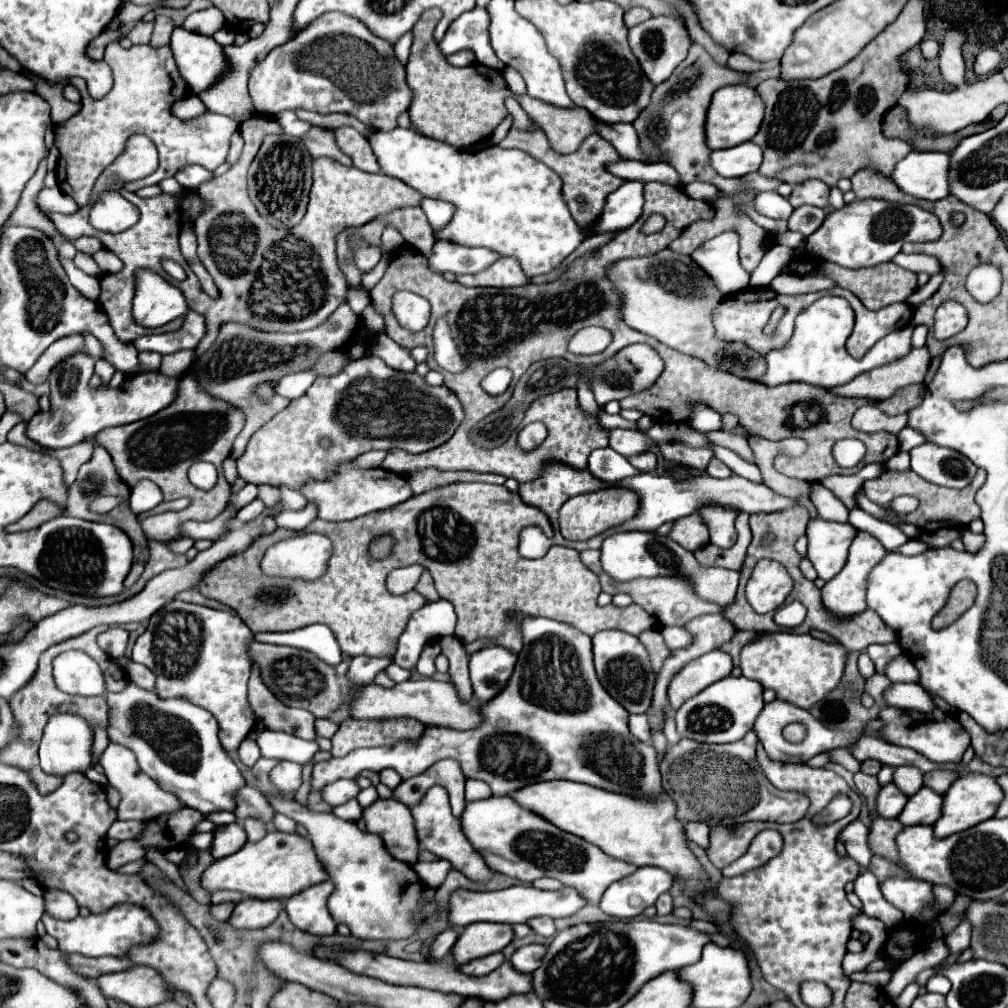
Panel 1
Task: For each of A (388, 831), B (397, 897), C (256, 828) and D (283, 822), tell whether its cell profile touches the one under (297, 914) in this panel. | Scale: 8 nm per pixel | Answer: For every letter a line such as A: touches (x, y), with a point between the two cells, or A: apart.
A: apart
B: touches (327, 900)
C: apart
D: apart

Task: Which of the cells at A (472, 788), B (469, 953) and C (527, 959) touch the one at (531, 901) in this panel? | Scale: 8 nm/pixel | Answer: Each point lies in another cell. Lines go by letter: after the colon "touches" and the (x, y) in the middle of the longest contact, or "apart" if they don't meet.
A: apart
B: touches (487, 921)
C: apart

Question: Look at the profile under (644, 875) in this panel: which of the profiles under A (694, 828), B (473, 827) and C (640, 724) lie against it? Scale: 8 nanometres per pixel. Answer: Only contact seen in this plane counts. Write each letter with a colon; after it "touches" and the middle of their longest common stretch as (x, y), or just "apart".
A: apart
B: touches (615, 882)
C: apart

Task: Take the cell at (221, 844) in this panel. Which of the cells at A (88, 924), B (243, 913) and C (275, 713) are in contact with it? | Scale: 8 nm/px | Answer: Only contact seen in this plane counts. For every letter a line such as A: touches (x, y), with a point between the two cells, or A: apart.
A: apart
B: apart
C: apart

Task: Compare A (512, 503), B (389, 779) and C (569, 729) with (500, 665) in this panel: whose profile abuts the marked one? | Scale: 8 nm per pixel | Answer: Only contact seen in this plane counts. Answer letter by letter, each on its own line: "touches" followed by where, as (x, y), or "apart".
A: touches (504, 647)
B: apart
C: touches (505, 684)

